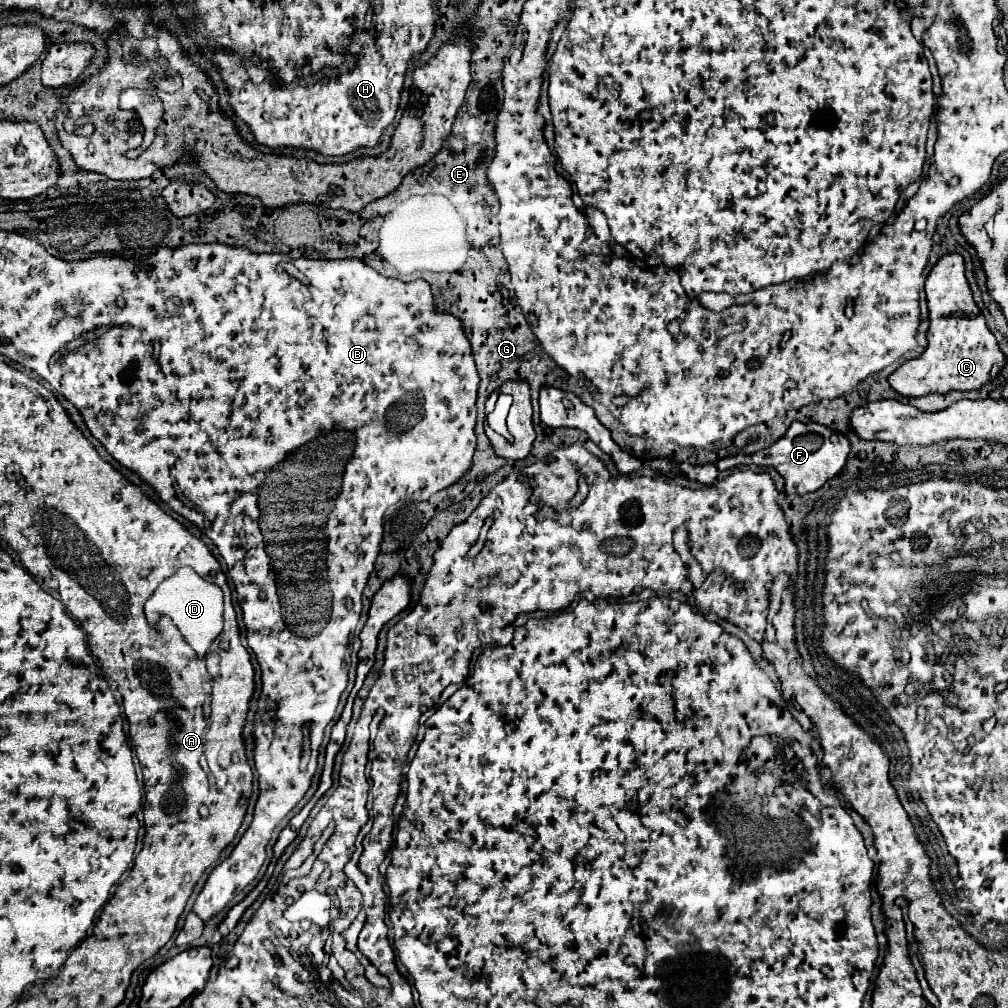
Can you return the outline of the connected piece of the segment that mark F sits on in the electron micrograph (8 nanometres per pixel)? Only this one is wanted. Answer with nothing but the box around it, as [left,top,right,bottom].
[763,422,849,494]

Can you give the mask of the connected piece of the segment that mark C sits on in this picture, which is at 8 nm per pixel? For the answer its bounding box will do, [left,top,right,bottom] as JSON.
[887,254,1005,398]

